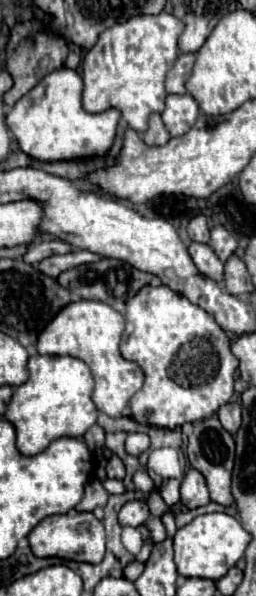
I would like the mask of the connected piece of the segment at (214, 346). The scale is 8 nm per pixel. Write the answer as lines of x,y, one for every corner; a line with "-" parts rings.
164,284
144,286
126,306
126,332
120,352
146,374
144,386
130,400
132,418
174,430
184,422
214,414
232,398
238,362
230,352
230,338
212,314

